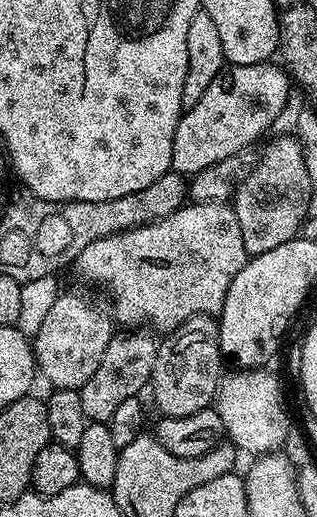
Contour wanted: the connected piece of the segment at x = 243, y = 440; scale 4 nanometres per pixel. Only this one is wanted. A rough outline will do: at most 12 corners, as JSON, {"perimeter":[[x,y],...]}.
{"perimeter":[[266,367],[219,381],[213,407],[240,453],[287,440],[283,384]]}

